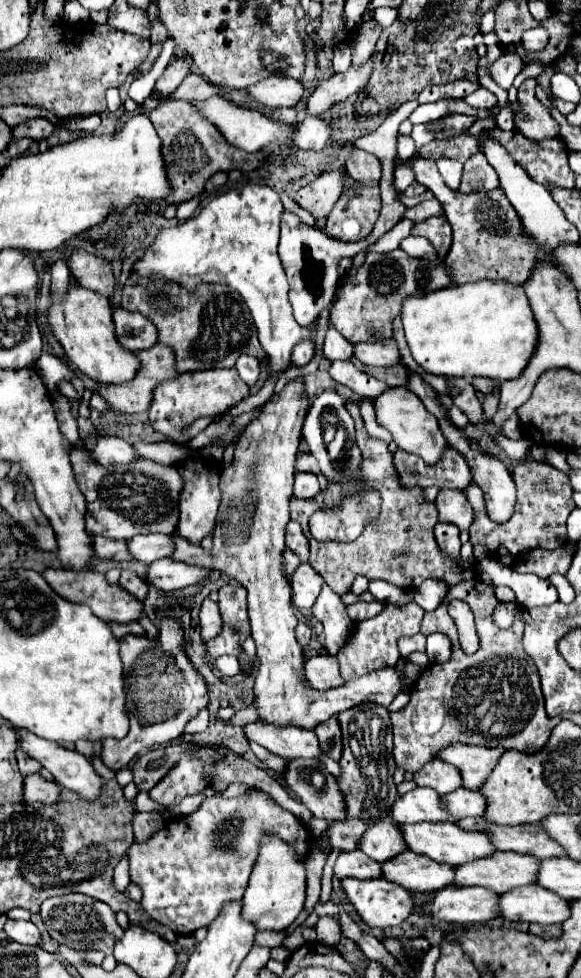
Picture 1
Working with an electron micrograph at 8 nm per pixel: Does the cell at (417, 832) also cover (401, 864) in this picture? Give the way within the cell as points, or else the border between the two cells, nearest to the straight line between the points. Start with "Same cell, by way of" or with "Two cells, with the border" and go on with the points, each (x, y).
Two cells, with the border (407, 850), (420, 855), (426, 855), (426, 857), (433, 859), (436, 863), (443, 863), (445, 866), (454, 867)

